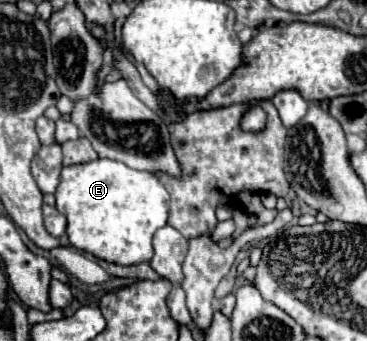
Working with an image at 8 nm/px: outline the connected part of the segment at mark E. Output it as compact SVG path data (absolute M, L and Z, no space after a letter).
M98 158L86 164L66 166L60 172L60 184L56 188L56 208L66 216L66 236L72 246L94 254L100 260L130 266L152 260L152 236L158 228L166 226L168 218L168 192L152 172L128 168L118 160Z

